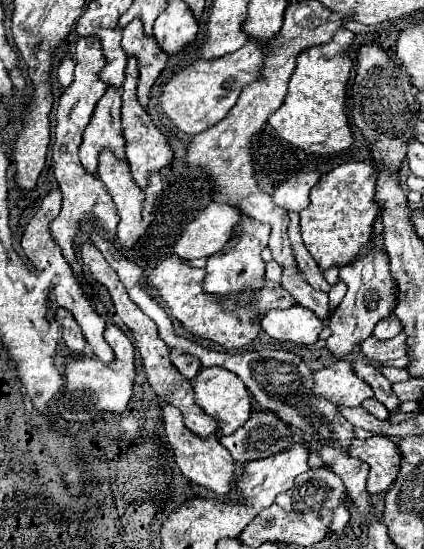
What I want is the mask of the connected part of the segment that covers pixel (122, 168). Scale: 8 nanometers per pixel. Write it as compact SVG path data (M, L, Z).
M103 150L103 154L99 156L99 178L103 180L103 184L107 186L107 192L111 194L115 206L117 206L117 214L121 218L119 226L117 226L117 240L123 248L131 250L133 244L145 234L145 230L149 228L149 224L155 220L155 202L161 194L161 188L163 188L163 182L159 178L159 174L153 174L149 178L149 186L147 190L141 190L135 180L131 178L129 174L129 166L127 162L121 162L117 160L109 150Z

